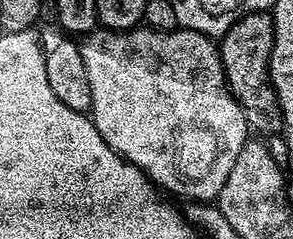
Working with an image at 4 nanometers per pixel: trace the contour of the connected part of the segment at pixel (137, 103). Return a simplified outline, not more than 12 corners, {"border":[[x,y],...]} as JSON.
{"border":[[203,31],[80,45],[108,148],[213,203],[248,115]]}

